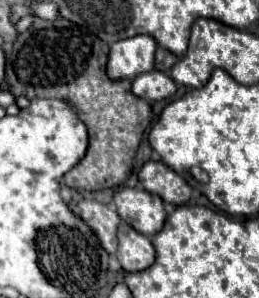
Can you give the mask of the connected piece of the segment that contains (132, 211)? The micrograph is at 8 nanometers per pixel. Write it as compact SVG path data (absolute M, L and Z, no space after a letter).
M122 187L114 193L112 201L116 205L118 215L142 235L158 233L166 221L162 199L144 189Z

